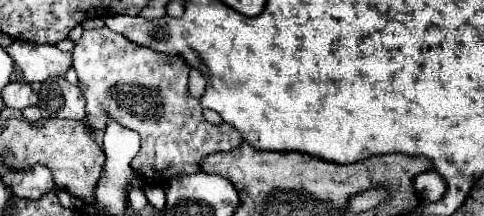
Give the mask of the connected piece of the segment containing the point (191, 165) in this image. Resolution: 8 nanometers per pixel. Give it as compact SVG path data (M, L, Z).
M103 26L103 28L83 32L83 36L75 43L72 59L81 92L87 100L87 106L85 106L87 126L91 130L105 130L107 118L113 118L115 122L121 122L121 126L127 126L139 132L141 150L133 158L131 166L141 178L157 176L161 180L167 180L177 174L195 174L199 170L199 162L203 156L211 152L227 152L231 148L237 148L243 142L241 134L233 126L225 122L211 124L203 118L199 98L193 98L187 90L189 66L179 56L157 54L157 50L147 46L137 46L135 42L129 42L125 36L111 32L107 26Z

